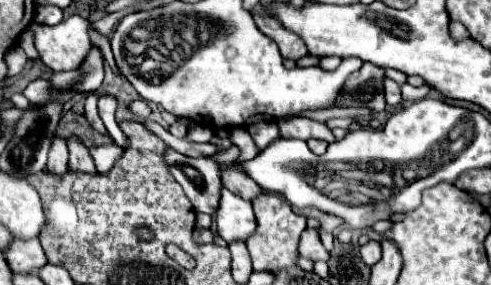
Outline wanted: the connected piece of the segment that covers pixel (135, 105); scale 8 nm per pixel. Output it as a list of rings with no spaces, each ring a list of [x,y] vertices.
[[[142,100],[130,102],[128,110],[132,112],[132,116],[134,116],[138,122],[144,122],[144,120],[148,120],[148,116],[150,116],[150,108],[148,108],[148,104],[146,104],[146,102],[142,102]]]

